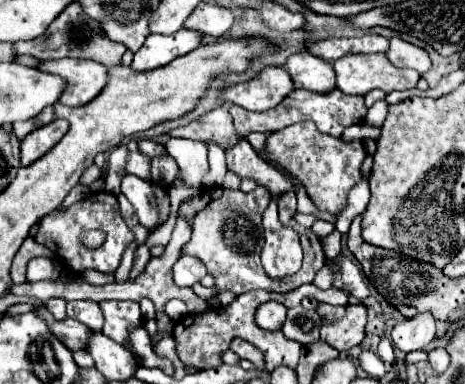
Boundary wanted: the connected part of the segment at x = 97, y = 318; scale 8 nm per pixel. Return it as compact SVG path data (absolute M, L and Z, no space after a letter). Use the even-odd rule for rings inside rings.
M69 301L67 317L85 323L93 331L101 331L101 327L103 327L103 313L101 313L97 301Z

